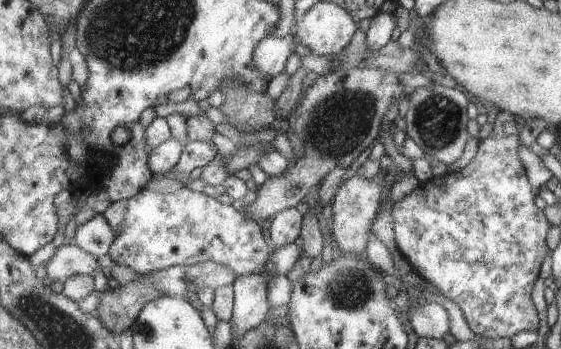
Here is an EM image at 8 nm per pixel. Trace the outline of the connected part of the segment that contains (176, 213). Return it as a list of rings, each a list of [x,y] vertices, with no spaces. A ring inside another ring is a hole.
[[[187,188],[170,193],[141,191],[133,198],[112,203],[105,215],[117,231],[117,240],[113,243],[109,255],[117,264],[129,266],[142,275],[173,266],[192,267],[202,262],[213,261],[231,267],[238,277],[243,277],[263,271],[268,263],[272,262],[276,251],[271,248],[271,243],[269,244],[263,232],[263,223],[250,219],[243,211],[223,200],[219,201],[203,192]]]

